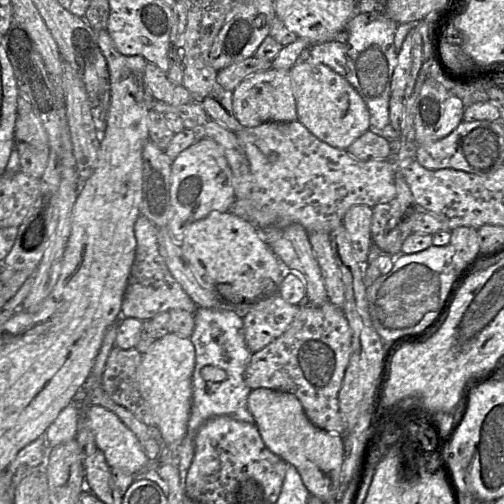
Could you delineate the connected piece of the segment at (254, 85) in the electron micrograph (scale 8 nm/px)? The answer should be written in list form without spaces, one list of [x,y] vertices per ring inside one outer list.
[[[270,68],[245,78],[233,91],[233,111],[242,127],[255,127],[264,122],[290,122],[297,119],[290,71]]]

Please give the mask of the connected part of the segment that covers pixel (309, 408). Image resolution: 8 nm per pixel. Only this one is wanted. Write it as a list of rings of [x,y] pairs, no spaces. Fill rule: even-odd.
[[[327,301],[320,306],[303,303],[287,330],[262,350],[251,354],[244,370],[247,386],[295,395],[309,421],[328,433],[345,435],[338,394],[351,354],[352,332],[342,308]]]

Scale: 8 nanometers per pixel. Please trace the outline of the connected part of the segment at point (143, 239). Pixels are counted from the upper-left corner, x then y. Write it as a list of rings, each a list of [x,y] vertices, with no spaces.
[[[139,215],[134,233],[137,242],[136,255],[121,306],[121,318],[137,318],[146,321],[161,312],[169,312],[173,309],[181,309],[195,315],[198,309],[196,304],[174,279],[159,254],[157,227],[147,217]]]

